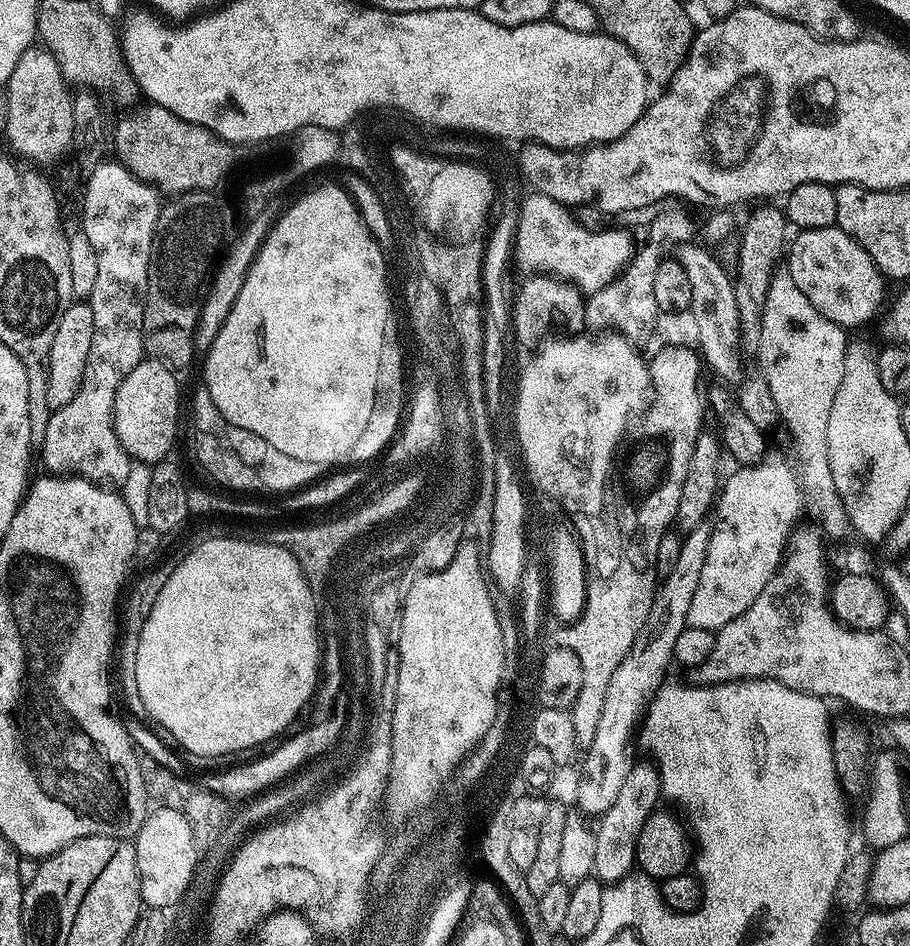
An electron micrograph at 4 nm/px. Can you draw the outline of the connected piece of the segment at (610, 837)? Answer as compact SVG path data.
M633 763L622 782L622 790L618 790L618 798L614 798L614 806L610 806L610 810L606 810L599 817L598 827L595 829L596 849L592 870L595 879L605 885L615 885L629 875L628 871L633 871L638 834L646 818L650 818L657 811L656 803L661 803L659 775L649 765L648 768L644 764Z

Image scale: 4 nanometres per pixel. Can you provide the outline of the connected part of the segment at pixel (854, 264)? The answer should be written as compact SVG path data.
M841 228L801 231L796 241L791 241L786 252L787 275L810 298L810 302L830 322L839 324L845 330L864 324L880 308L884 298L886 278L874 266L870 254L850 238Z

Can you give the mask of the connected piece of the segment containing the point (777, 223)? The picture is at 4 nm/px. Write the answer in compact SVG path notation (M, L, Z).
M767 204L757 205L748 218L745 226L741 227L738 239L738 274L734 276L736 305L740 317L743 341L748 345L757 345L761 338L762 314L765 310L766 296L769 294L772 278L776 274L776 262L783 257L788 244L790 225L785 211Z

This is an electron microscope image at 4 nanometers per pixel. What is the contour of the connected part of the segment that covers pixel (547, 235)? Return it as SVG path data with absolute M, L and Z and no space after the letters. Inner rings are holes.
M531 194L524 196L520 201L520 217L514 237L514 260L524 268L532 268L536 274L553 274L564 281L573 284L584 294L591 294L602 290L606 285L613 283L616 276L632 260L632 236L620 228L608 228L604 233L600 230L585 228L573 215L568 214L569 209L559 204L554 198Z

